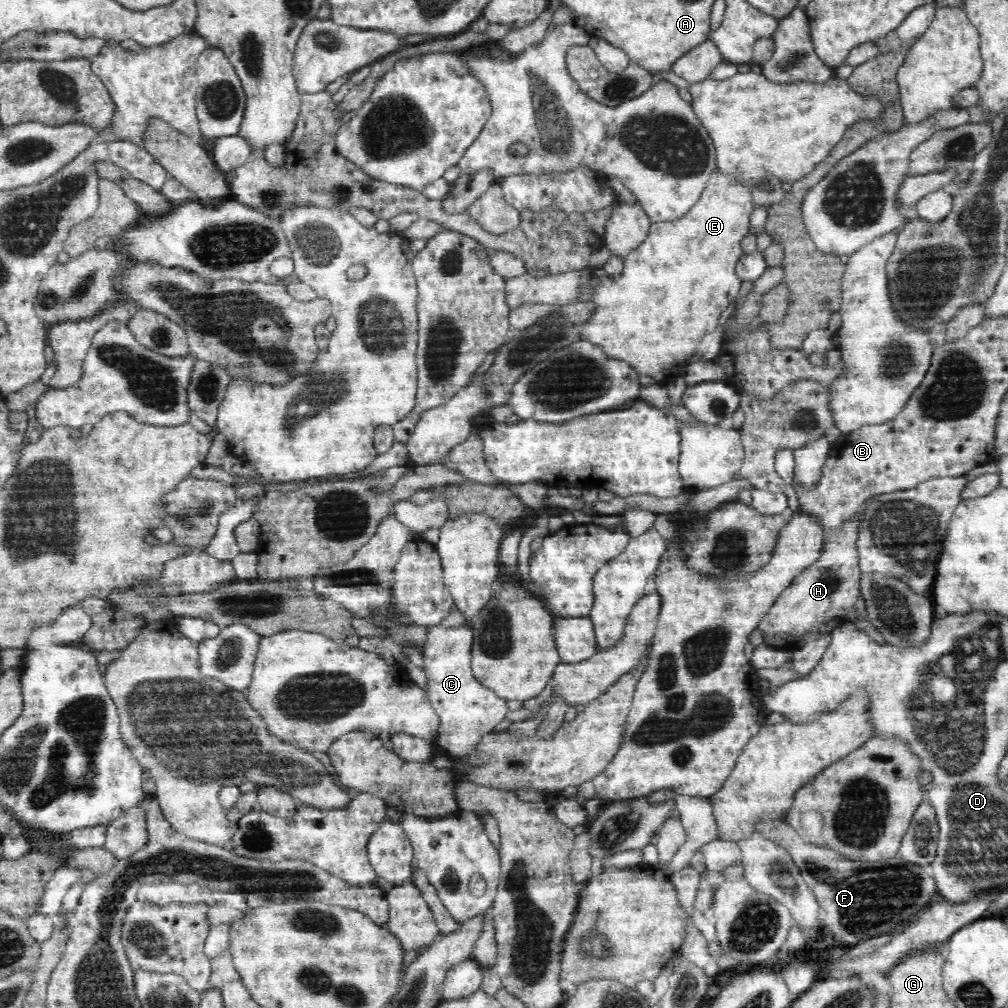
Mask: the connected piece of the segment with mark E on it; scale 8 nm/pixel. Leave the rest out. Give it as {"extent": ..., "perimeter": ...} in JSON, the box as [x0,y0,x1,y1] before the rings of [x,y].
{"extent":[580,71,883,385],"perimeter":[[[752,71],[746,73],[737,72],[734,76],[726,80],[712,80],[708,77],[706,80],[702,80],[702,82],[692,82],[689,84],[688,90],[692,95],[693,100],[690,104],[693,107],[696,117],[701,120],[702,125],[706,128],[712,140],[714,140],[717,170],[708,181],[706,190],[700,196],[700,200],[690,208],[690,212],[686,216],[682,216],[678,220],[651,223],[651,232],[646,238],[646,241],[624,258],[624,268],[620,274],[607,275],[603,273],[602,277],[598,273],[594,282],[596,292],[594,292],[594,298],[592,298],[592,301],[594,301],[594,314],[590,316],[590,320],[586,320],[586,324],[582,325],[582,332],[580,332],[580,339],[590,341],[602,347],[602,350],[612,358],[626,361],[640,375],[650,376],[655,379],[655,383],[666,385],[674,383],[674,380],[677,380],[683,375],[685,367],[694,356],[700,356],[702,360],[713,360],[719,356],[719,350],[725,338],[724,326],[720,327],[720,316],[728,308],[730,302],[734,298],[737,298],[740,284],[743,282],[738,277],[735,268],[738,260],[743,255],[740,244],[742,239],[749,233],[750,214],[755,210],[750,189],[754,188],[754,186],[760,186],[760,184],[766,184],[766,176],[768,174],[772,174],[772,176],[775,176],[781,182],[791,184],[798,182],[798,180],[813,172],[816,166],[827,158],[830,150],[844,139],[848,129],[853,128],[857,123],[863,122],[863,120],[879,120],[883,116],[882,101],[874,96],[865,98],[861,92],[854,90],[848,84],[847,79],[840,79],[837,76],[830,78],[830,80],[822,84],[808,81],[780,84],[770,82],[763,73],[756,74]]]}

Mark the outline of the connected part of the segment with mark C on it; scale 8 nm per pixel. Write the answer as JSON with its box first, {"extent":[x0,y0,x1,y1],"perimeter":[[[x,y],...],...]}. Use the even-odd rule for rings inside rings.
{"extent":[420,624,510,758],"perimeter":[[[438,624],[428,627],[425,644],[420,648],[427,676],[427,695],[434,711],[440,718],[437,730],[437,746],[451,758],[466,758],[474,752],[482,736],[493,733],[510,711],[506,700],[490,688],[480,684],[471,669],[473,629],[464,625],[460,628],[446,628]]]}

